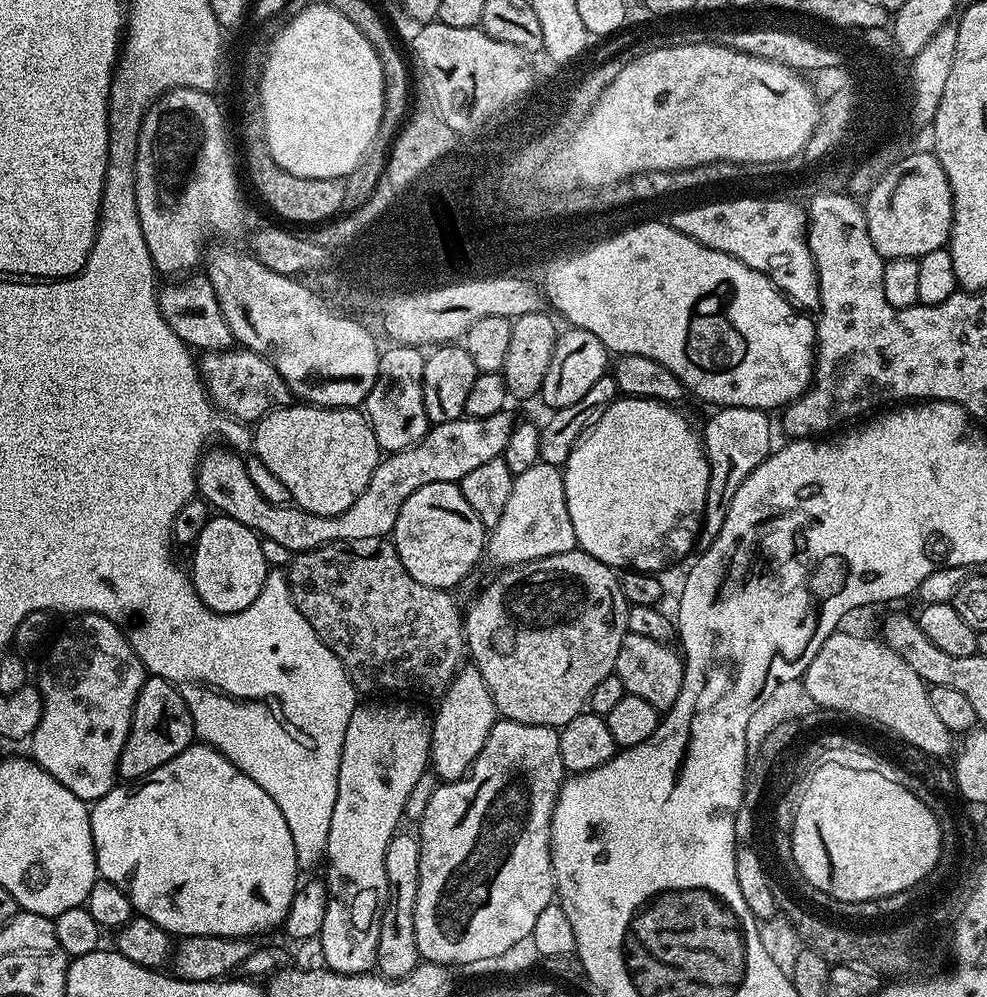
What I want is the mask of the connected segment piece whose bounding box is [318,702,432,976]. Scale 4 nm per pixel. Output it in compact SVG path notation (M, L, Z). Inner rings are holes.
M364 702L357 703L351 712L350 722L347 723L346 736L343 738L342 758L338 766L338 798L334 802L334 814L330 818L330 838L328 839L328 851L326 853L326 868L328 864L328 901L326 902L326 918L322 918L322 930L318 937L320 952L324 955L323 963L333 972L342 974L362 974L376 968L376 951L378 950L378 934L380 933L380 919L384 913L384 907L388 901L388 883L386 882L386 846L390 846L394 833L401 827L406 800L410 790L418 784L418 778L429 771L432 749L432 719L429 713L425 713L420 707L412 706L404 702Z

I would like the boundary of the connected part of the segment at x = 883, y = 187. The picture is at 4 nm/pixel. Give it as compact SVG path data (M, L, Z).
M931 151L907 155L901 155L891 165L893 168L881 175L862 204L870 242L874 246L876 256L884 260L925 256L930 254L930 250L945 247L952 234L952 191L946 178L946 170L942 170L938 158Z

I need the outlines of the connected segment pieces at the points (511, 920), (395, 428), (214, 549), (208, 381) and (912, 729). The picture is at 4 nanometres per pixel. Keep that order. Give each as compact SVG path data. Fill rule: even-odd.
M503 718L497 719L490 730L490 738L486 738L486 746L482 746L482 754L478 754L472 767L460 780L435 785L425 813L418 821L418 839L420 857L418 858L418 898L414 902L414 938L418 942L421 961L430 964L446 964L449 966L465 966L482 958L497 957L505 953L514 942L532 935L534 922L538 922L538 914L553 903L556 896L556 879L552 873L552 811L556 805L556 795L564 785L566 773L560 749L560 733L557 729L546 726L530 726L522 722L514 722Z
M416 346L391 347L381 351L376 381L362 405L368 425L374 430L374 438L384 454L401 452L414 446L430 427L422 390L425 353Z
M223 514L213 515L198 534L192 552L192 585L198 598L212 612L234 614L251 608L265 591L264 579L268 576L268 560L264 557L265 545L242 522Z
M243 346L227 352L205 352L199 357L198 367L204 389L225 417L241 422L255 422L272 409L286 408L293 403L292 391L290 386L286 386L282 374L274 370L269 360L257 352L249 352Z
M837 630L822 642L822 650L814 654L810 666L804 673L808 675L808 691L810 698L820 708L833 708L836 712L849 712L852 716L861 716L864 720L873 720L892 732L897 732L908 744L913 744L920 752L929 752L932 756L944 756L953 751L953 733L942 726L942 722L934 715L934 709L930 706L928 697L929 685L925 684L910 666L894 650L890 650L883 639L871 640L868 636L855 636L852 632Z

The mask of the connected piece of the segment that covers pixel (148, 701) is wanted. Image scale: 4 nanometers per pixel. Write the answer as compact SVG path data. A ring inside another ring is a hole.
M149 675L132 711L130 730L118 762L119 779L124 782L140 780L150 774L150 770L158 770L158 766L170 762L170 758L186 750L193 740L192 715L180 697L180 689L162 678Z

